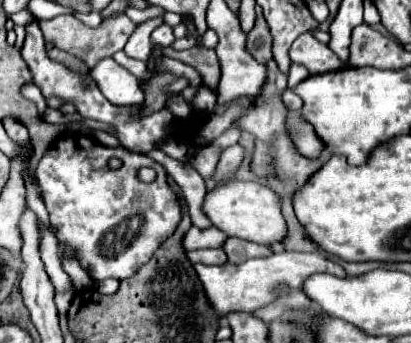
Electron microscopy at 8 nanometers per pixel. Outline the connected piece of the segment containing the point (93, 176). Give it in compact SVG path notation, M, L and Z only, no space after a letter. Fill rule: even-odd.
M61 133L59 139L43 153L37 165L37 181L43 193L45 207L49 211L49 221L57 229L57 239L69 243L79 253L79 263L95 281L103 281L107 277L127 279L131 277L143 263L151 259L155 249L175 233L181 217L183 203L181 197L167 181L167 171L163 165L153 161L147 155L131 153L123 147L107 147L97 139L85 133ZM111 157L119 157L123 161L121 169L109 169L107 161ZM139 167L153 167L157 171L157 179L153 183L141 183L137 179Z

